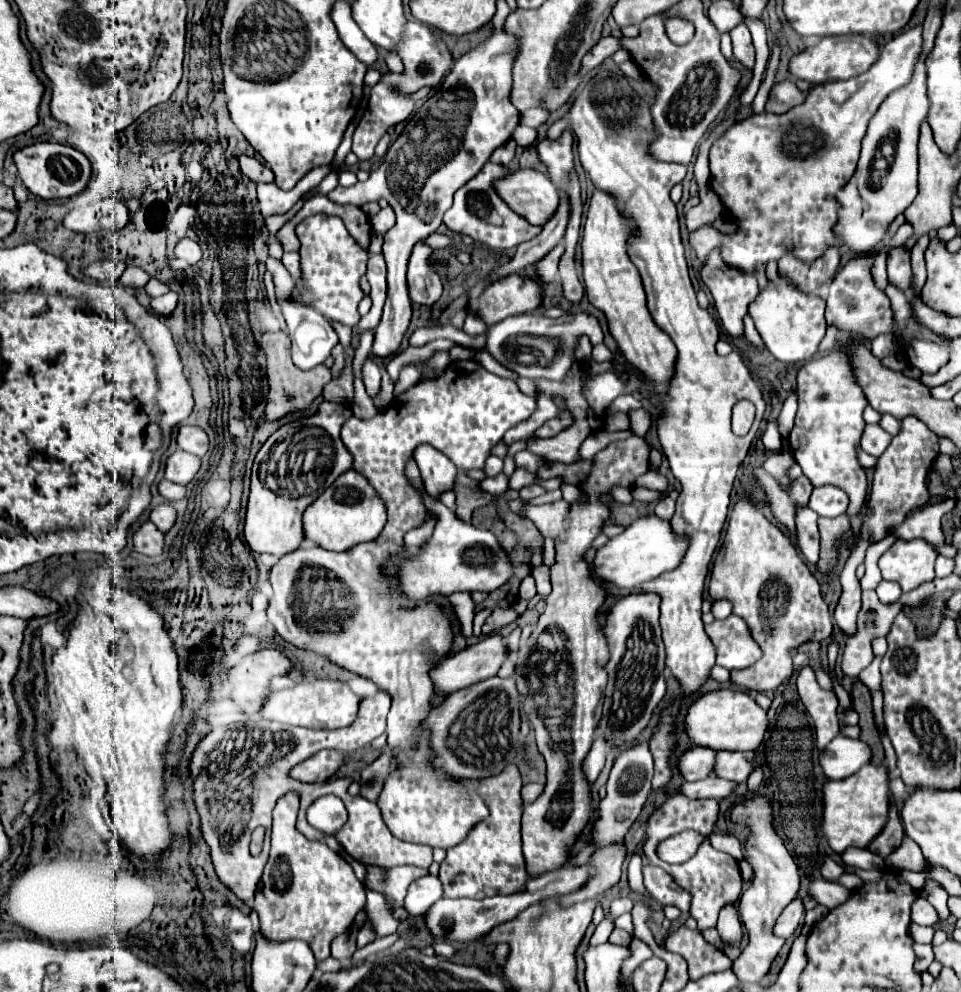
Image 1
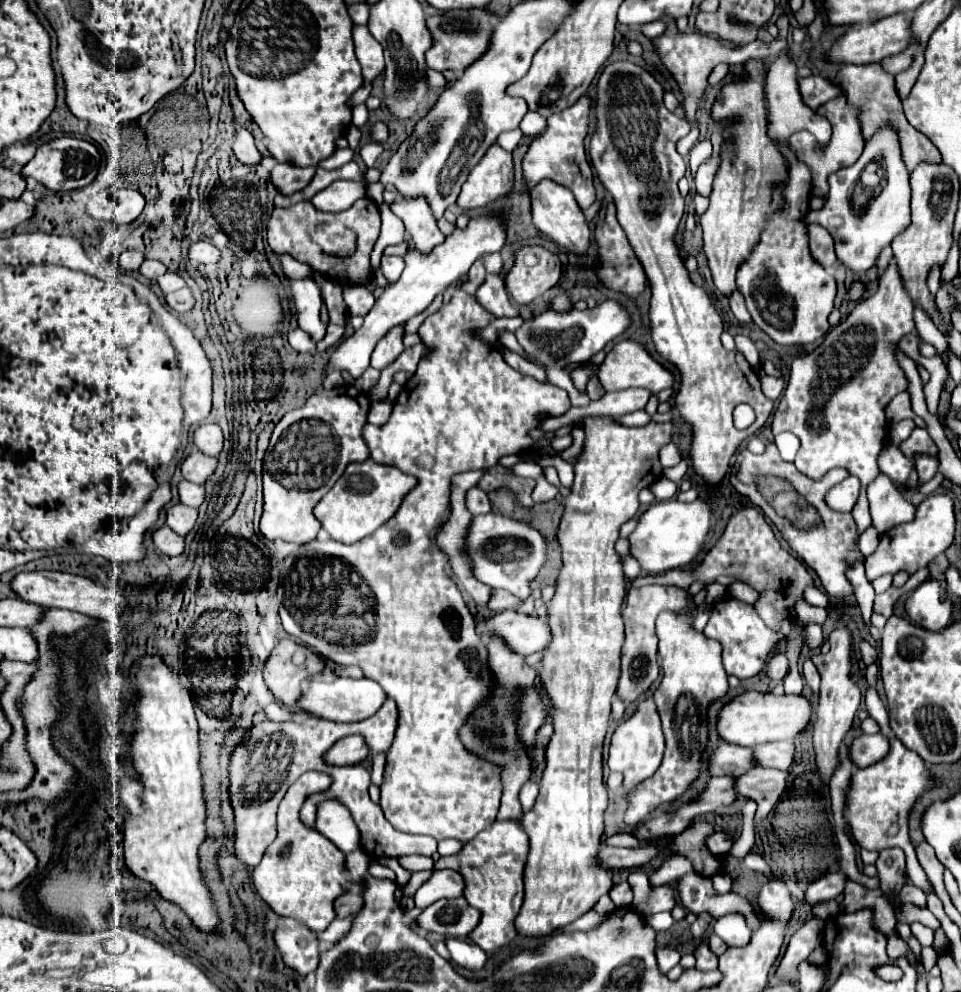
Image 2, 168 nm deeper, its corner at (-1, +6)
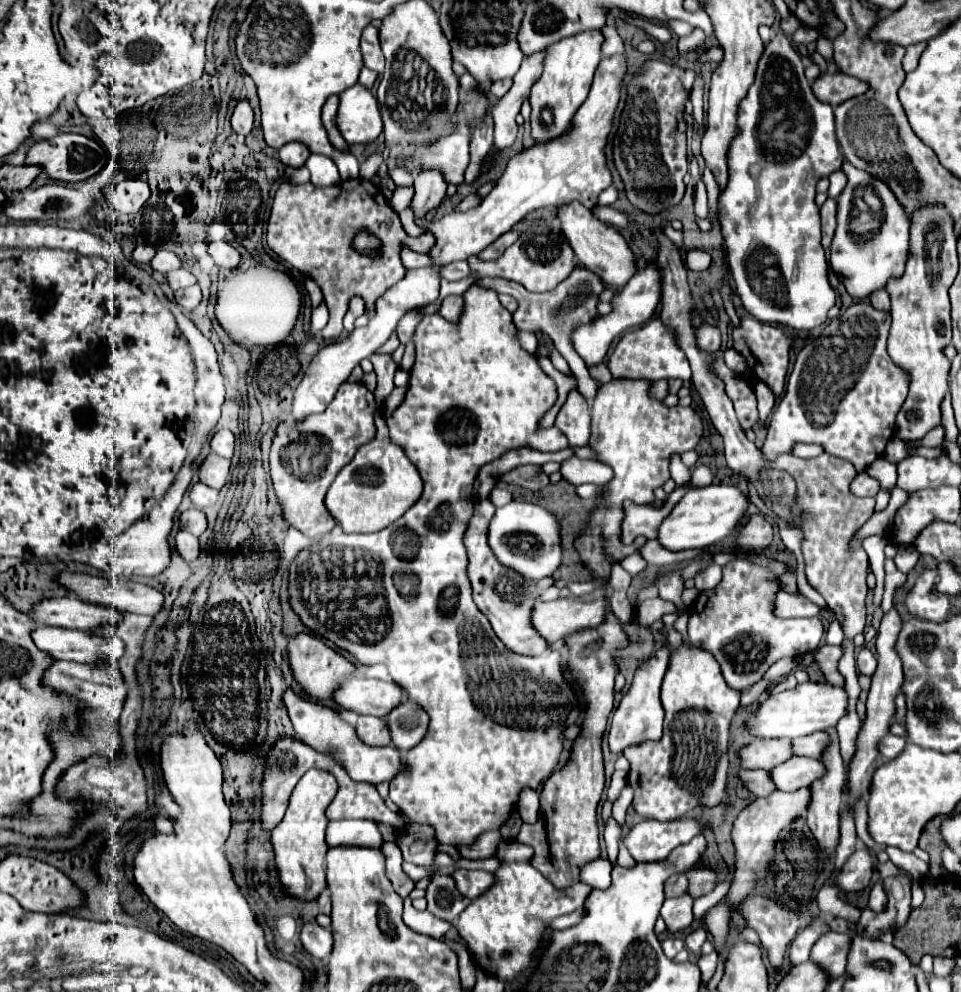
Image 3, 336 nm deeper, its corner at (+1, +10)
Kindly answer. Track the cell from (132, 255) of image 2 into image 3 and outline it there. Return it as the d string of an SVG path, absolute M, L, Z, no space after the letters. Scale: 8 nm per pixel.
M137 246L133 250L133 262L135 264L149 264L153 256L155 256L155 248L153 246Z

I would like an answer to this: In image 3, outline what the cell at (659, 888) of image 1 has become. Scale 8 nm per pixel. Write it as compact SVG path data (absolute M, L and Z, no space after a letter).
M755 894L737 906L737 914L759 934L761 946L769 952L769 962L773 966L783 966L787 960L787 946L803 926L801 916Z

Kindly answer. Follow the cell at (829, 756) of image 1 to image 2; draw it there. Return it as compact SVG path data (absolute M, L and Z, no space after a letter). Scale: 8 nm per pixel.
M885 734L875 736L861 736L851 746L851 762L857 768L867 768L887 756L887 750L891 748L889 738Z

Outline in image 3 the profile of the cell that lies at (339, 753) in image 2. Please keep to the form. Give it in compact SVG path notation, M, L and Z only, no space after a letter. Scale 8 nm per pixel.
M359 716L357 720L357 736L361 738L361 742L369 744L369 746L389 746L391 738L389 738L389 730L383 718L375 718L375 716Z

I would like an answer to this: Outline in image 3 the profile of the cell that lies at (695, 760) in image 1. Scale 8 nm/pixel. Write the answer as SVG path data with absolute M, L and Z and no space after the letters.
M753 740L749 744L745 744L739 750L739 758L741 758L741 766L743 768L763 768L763 770L771 770L773 766L789 760L791 754L791 744L789 740Z

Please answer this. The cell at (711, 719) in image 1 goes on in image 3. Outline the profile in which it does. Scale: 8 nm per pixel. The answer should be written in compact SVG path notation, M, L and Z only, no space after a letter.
M805 682L797 684L791 690L769 696L765 702L757 706L757 710L745 720L745 730L755 738L799 738L829 726L835 726L839 718L847 712L847 694L843 688L835 688L829 684Z

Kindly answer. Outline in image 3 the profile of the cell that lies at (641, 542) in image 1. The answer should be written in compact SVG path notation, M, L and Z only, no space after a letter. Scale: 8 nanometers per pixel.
M711 484L705 488L695 488L685 492L685 496L673 506L667 518L663 518L657 542L669 552L681 550L703 550L711 544L717 544L725 536L729 536L739 524L743 512L747 508L747 498L737 486L727 484Z

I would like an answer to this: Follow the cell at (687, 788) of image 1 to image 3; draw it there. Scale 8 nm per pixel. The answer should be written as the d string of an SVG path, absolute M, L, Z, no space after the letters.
M789 758L789 762L775 766L775 770L769 772L769 778L777 790L793 792L809 786L821 774L823 764L815 758Z

